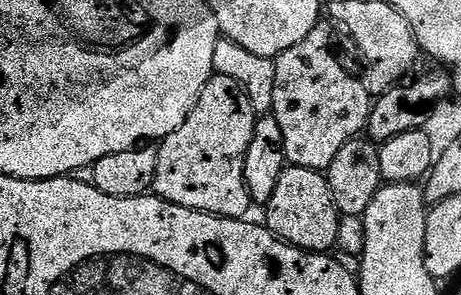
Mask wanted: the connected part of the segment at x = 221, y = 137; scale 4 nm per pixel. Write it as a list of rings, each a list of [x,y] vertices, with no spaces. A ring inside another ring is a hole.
[[[213,74],[206,89],[202,89],[202,97],[190,117],[186,117],[186,121],[159,144],[156,152],[158,169],[152,191],[166,202],[182,205],[191,211],[204,211],[208,215],[219,215],[222,219],[244,219],[247,211],[254,207],[246,189],[244,162],[246,149],[250,149],[250,141],[254,137],[257,118],[256,110],[250,105],[250,97],[238,85],[238,81]]]

